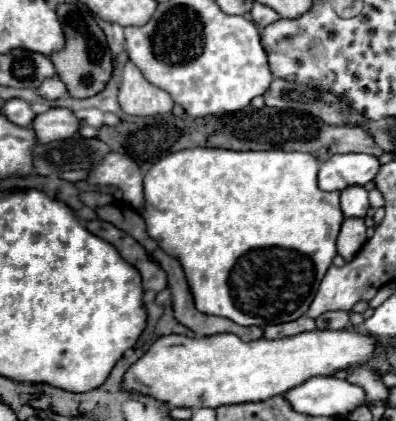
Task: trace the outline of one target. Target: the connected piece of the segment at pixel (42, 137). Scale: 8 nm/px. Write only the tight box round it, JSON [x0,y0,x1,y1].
[32,108,78,144]

